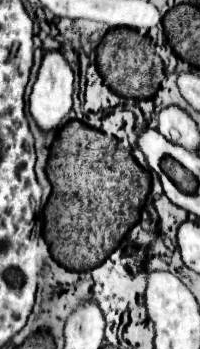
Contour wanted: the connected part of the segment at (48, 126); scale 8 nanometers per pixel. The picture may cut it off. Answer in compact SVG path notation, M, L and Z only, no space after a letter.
M45 50L33 92L29 98L29 110L41 130L59 130L65 124L65 118L73 106L73 70L65 56L59 50Z

